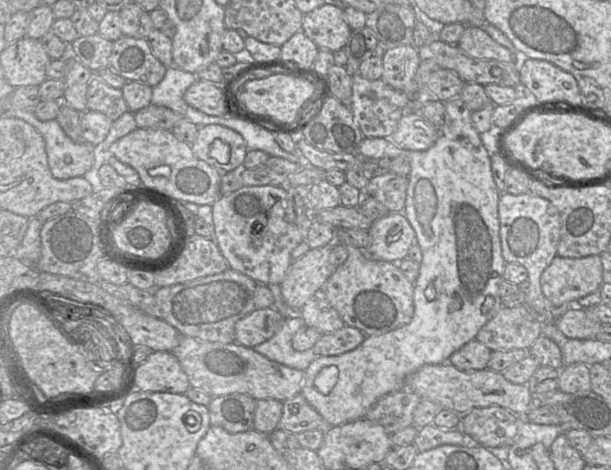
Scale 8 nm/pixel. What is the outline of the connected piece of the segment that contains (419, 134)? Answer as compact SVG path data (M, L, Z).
M404 113L390 141L403 150L423 151L430 148L439 137L439 128L418 113Z

